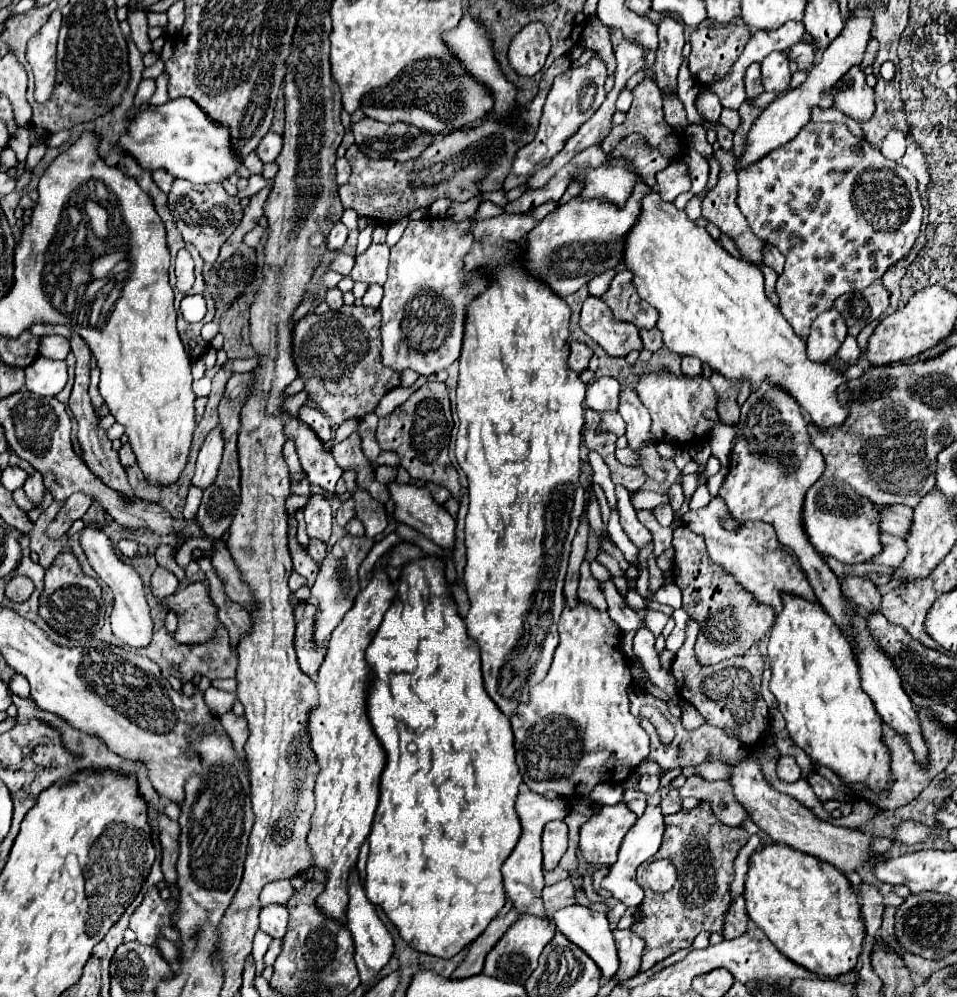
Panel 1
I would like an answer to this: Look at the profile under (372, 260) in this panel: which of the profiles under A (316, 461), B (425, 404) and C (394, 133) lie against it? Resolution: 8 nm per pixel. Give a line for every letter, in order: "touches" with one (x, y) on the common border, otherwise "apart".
A: apart
B: apart
C: apart

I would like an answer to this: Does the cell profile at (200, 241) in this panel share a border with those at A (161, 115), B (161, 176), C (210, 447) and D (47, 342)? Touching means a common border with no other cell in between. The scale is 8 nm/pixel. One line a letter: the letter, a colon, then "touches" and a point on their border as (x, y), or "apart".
A: touches (197, 183)
B: touches (172, 186)
C: apart
D: apart

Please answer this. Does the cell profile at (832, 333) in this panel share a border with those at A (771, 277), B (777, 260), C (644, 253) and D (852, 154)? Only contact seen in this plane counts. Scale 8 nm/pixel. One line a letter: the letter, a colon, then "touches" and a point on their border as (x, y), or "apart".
A: apart
B: apart
C: touches (809, 357)
D: touches (815, 318)

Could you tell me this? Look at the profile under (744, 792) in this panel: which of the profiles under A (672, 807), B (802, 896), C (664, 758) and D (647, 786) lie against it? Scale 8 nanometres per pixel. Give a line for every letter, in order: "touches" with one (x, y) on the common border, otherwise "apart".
A: apart
B: touches (810, 854)
C: touches (737, 757)
D: apart

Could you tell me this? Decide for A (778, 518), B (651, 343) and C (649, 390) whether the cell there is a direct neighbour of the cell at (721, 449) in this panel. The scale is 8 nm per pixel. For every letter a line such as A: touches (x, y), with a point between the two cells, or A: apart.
A: touches (731, 447)
B: apart
C: touches (710, 431)

